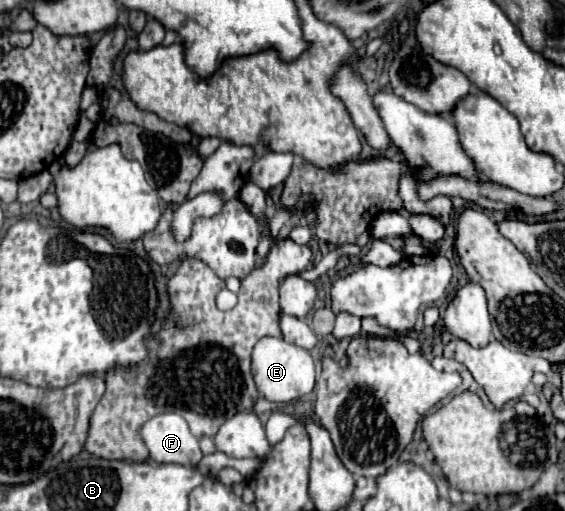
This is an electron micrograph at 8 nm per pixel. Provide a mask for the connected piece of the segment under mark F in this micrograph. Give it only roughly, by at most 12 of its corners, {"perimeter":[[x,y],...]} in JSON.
{"perimeter":[[176,412],[154,416],[142,438],[156,464],[196,466],[196,436]]}

